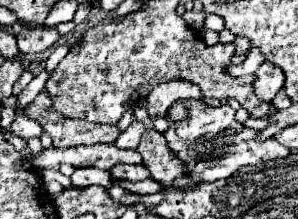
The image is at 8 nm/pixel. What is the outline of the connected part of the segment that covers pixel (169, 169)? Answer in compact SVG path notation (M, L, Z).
M146 128L142 132L138 152L144 158L144 166L150 170L156 182L162 182L164 186L170 186L170 188L194 186L194 182L184 176L184 168L182 168L184 164L174 158L174 154L166 146L164 136L158 130Z

